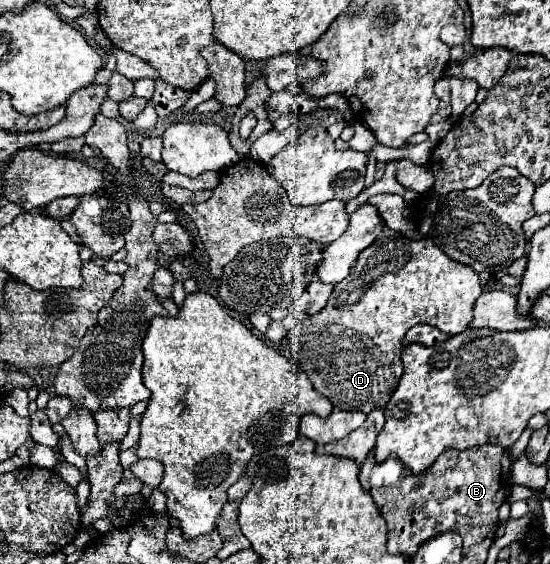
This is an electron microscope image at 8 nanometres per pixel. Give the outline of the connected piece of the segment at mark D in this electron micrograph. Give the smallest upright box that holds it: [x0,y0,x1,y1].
[282,229,480,413]

